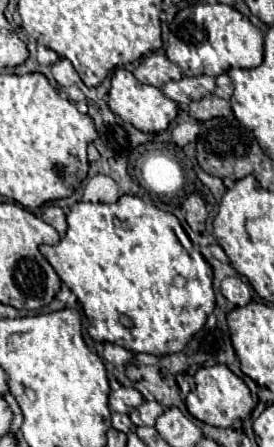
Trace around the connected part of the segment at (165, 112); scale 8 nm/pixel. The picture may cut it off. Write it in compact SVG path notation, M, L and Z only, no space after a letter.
M118 68L112 76L112 88L108 92L110 100L108 106L114 114L118 114L122 120L130 122L134 128L138 128L140 132L148 134L148 132L162 132L168 128L168 124L176 118L178 114L178 104L170 98L166 98L160 88L156 86L146 86L142 82L138 82L134 78L132 72L128 72L126 68Z

